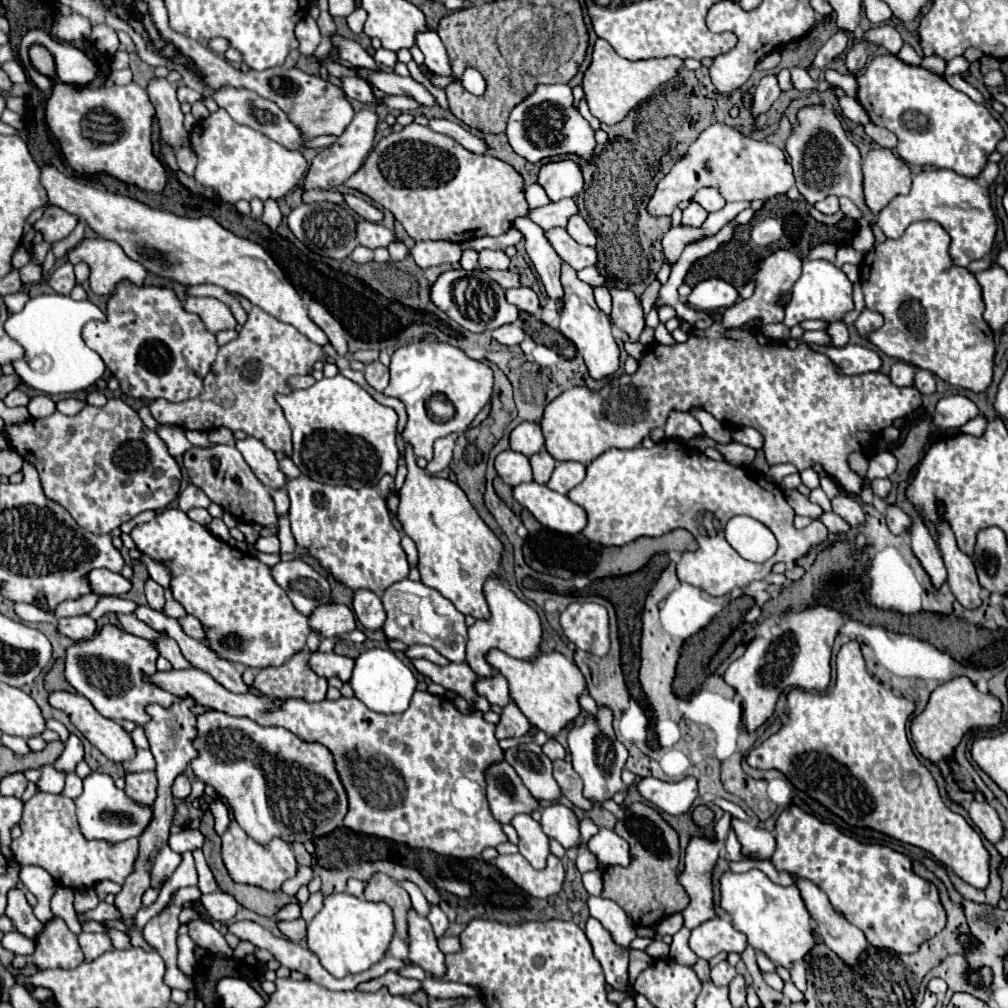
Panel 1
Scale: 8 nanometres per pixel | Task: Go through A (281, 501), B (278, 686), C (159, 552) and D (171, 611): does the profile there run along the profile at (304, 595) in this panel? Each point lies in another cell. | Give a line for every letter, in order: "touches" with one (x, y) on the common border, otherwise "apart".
A: apart
B: apart
C: touches (285, 593)
D: apart

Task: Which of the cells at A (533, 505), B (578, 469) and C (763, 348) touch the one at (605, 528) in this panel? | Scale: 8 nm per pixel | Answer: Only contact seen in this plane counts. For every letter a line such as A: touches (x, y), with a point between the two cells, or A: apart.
A: touches (582, 508)
B: touches (580, 481)
C: touches (610, 449)

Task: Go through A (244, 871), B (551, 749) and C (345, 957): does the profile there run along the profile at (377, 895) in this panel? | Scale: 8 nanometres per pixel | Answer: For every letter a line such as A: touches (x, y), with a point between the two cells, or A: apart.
A: apart
B: apart
C: touches (388, 906)

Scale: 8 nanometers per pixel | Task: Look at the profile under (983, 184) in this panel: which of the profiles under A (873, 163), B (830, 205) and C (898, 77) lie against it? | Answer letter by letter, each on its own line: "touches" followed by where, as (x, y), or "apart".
A: touches (899, 195)
B: apart
C: touches (956, 171)

